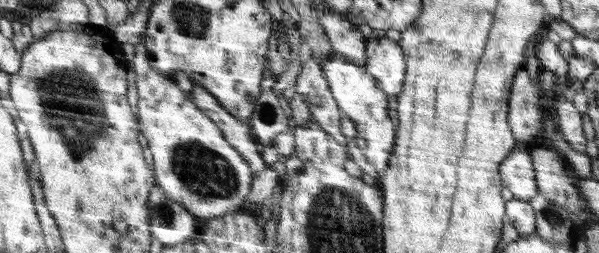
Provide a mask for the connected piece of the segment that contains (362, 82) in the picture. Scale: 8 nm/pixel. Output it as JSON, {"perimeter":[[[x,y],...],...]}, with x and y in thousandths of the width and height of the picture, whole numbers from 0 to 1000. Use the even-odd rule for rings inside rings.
{"perimeter":[[[558,202],[546,241],[534,253],[538,292],[548,320],[549,352],[563,415],[581,455],[593,490],[596,534],[591,557],[604,593],[613,636],[634,684],[651,656],[653,593],[659,573],[663,498],[648,466],[644,364],[628,340],[624,300],[594,245],[574,237]]]}

